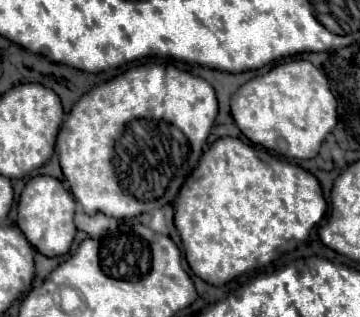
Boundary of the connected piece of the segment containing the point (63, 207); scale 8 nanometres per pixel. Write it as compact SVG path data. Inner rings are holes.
M39 175L27 181L21 199L19 199L19 211L17 211L17 227L23 231L27 241L45 257L57 257L65 255L73 243L73 237L77 233L75 223L75 199L71 197L69 191L61 185L61 181Z

